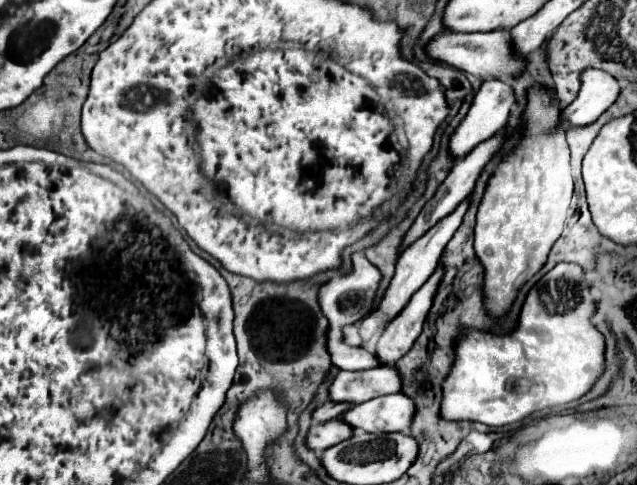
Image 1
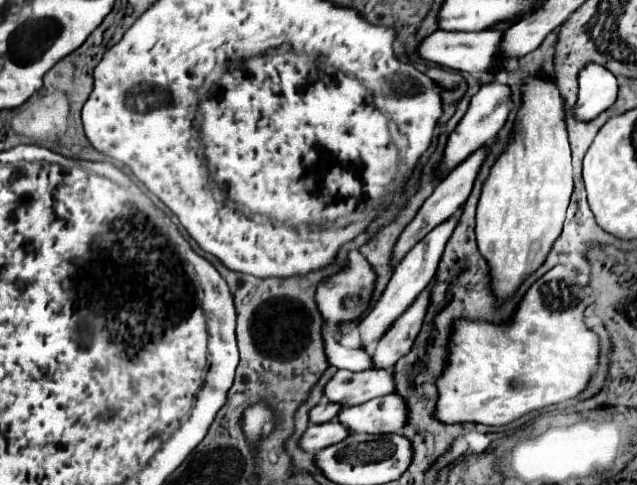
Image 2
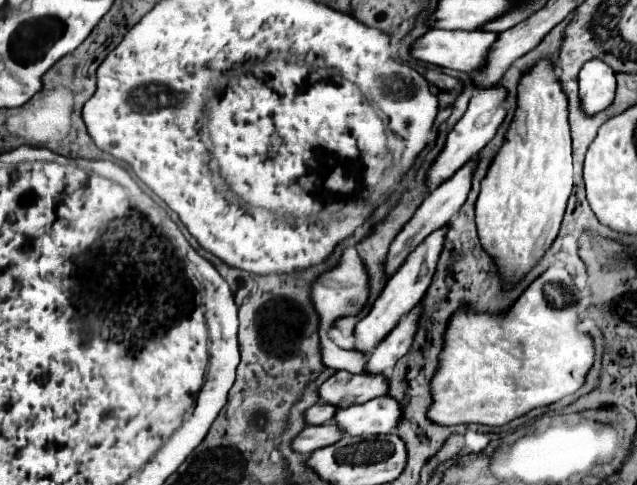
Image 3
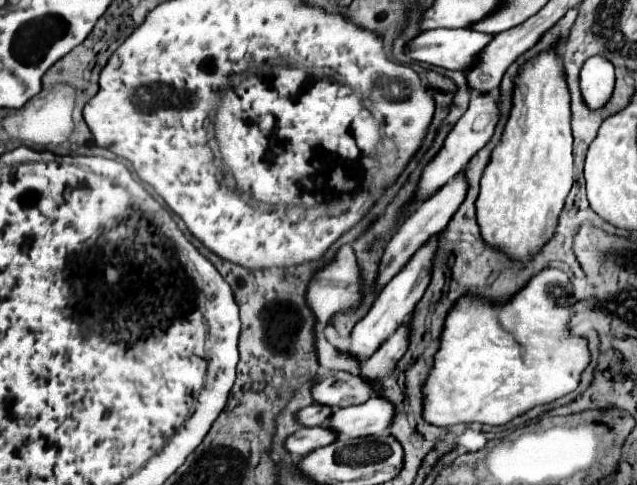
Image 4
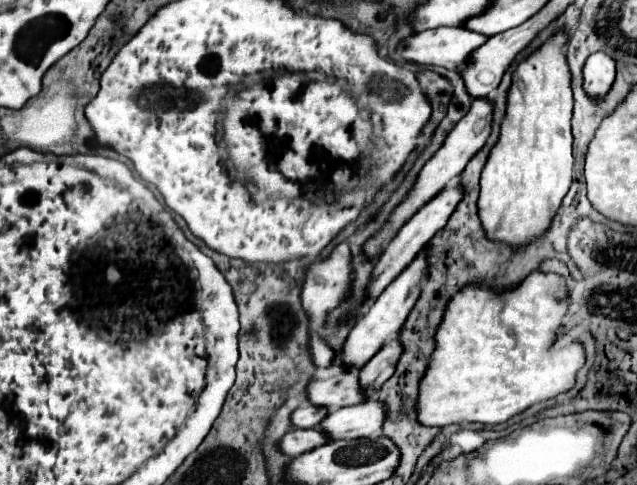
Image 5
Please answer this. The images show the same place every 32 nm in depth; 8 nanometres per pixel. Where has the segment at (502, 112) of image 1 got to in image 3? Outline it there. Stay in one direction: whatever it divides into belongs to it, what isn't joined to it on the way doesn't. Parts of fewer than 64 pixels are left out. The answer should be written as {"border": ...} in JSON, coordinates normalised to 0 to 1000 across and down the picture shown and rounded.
{"border":[[[779,173],[776,181],[757,181],[757,186],[750,186],[741,198],[732,235],[722,243],[722,252],[703,276],[703,289],[700,289],[697,309],[691,313],[691,322],[684,326],[684,334],[672,351],[672,379],[678,388],[684,388],[697,371],[703,371],[703,363],[710,363],[725,338],[735,334],[735,326],[747,322],[772,289],[772,280],[779,276],[779,268],[785,264],[785,256],[794,243],[794,223],[791,223],[794,198],[797,198],[797,186],[788,173]]]}

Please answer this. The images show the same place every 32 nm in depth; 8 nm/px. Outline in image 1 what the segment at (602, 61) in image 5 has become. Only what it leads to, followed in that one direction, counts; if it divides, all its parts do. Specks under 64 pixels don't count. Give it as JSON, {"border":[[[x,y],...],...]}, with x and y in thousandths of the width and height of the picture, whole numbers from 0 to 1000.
{"border":[[[936,140],[920,144],[920,148],[914,153],[914,181],[911,181],[907,202],[904,202],[895,219],[889,219],[889,223],[879,231],[879,243],[876,243],[879,260],[885,260],[885,264],[889,264],[889,260],[914,264],[917,256],[932,256],[932,252],[942,243],[942,235],[945,235],[948,227],[954,227],[954,223],[967,210],[970,190],[973,190],[973,173],[970,173],[958,153],[951,153],[951,148],[945,148],[945,144],[936,144]]]}

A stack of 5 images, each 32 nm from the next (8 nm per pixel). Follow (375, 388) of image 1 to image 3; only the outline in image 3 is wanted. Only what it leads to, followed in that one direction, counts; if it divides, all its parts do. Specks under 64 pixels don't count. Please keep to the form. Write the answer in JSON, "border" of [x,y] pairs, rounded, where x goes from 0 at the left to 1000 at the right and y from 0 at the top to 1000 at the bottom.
{"border":[[[534,763],[502,796],[502,821],[531,841],[571,833],[603,812],[609,812],[606,771],[581,771],[581,767],[553,771]]]}

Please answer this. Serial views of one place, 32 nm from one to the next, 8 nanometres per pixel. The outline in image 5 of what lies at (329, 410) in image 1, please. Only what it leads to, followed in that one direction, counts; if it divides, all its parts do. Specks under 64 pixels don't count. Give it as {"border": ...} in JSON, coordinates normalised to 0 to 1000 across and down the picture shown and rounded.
{"border":[[[480,837],[480,841],[468,841],[458,854],[458,870],[465,882],[496,882],[505,874],[505,866],[515,858],[515,845],[509,837]]]}

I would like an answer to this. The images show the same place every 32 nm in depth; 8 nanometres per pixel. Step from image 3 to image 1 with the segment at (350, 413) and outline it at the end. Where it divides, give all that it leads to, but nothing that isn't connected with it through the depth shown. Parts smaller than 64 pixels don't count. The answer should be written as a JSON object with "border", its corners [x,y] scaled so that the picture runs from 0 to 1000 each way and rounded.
{"border":[[[625,808],[615,816],[593,816],[590,825],[562,833],[543,854],[537,854],[537,866],[553,874],[553,882],[603,895],[641,891],[647,858],[653,858],[653,833],[647,833],[644,816]]]}

